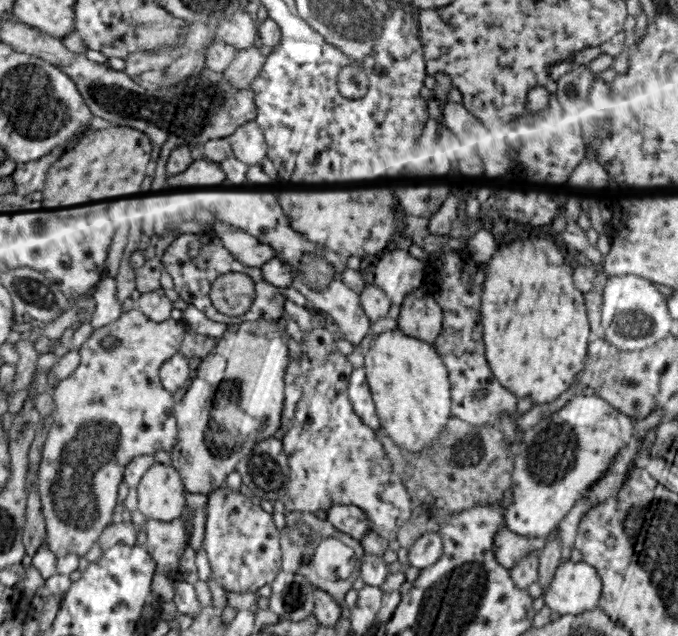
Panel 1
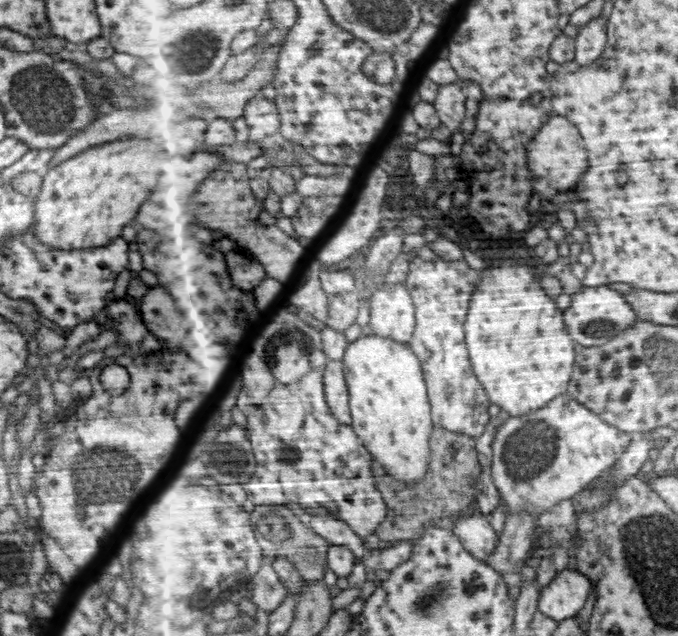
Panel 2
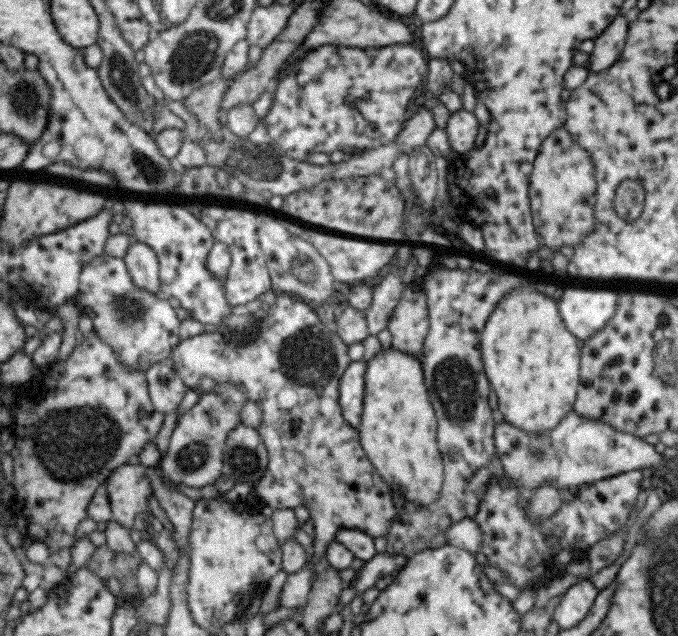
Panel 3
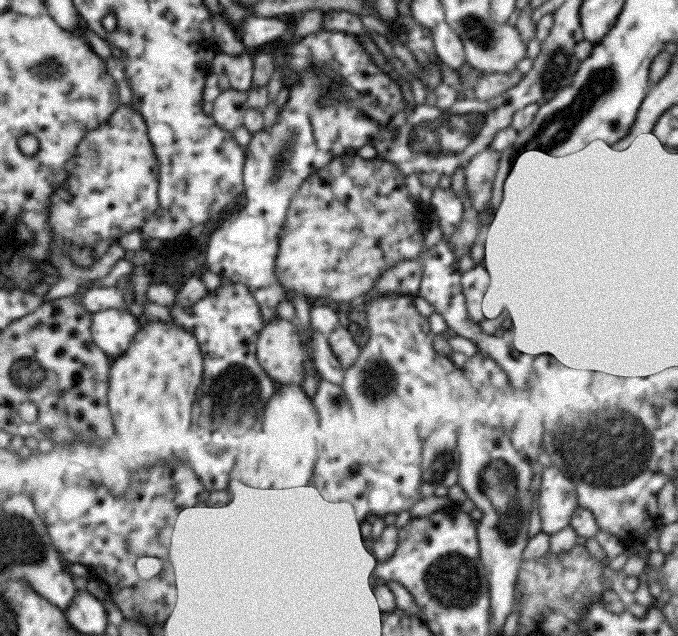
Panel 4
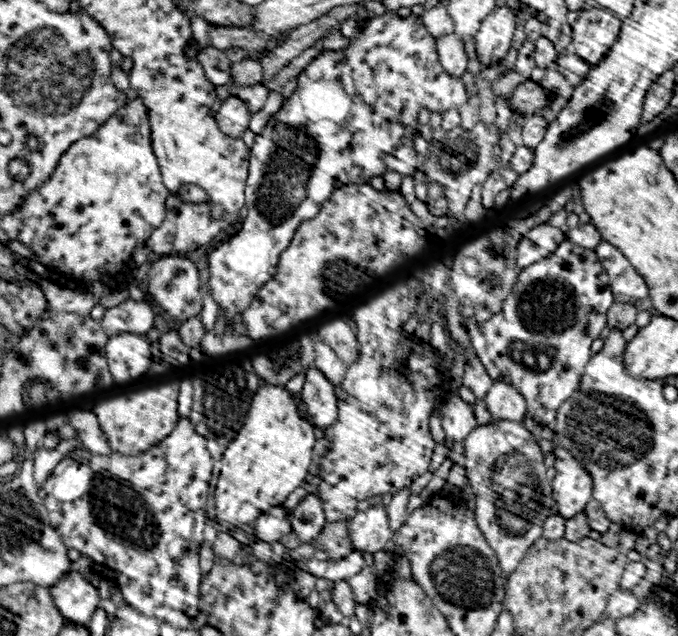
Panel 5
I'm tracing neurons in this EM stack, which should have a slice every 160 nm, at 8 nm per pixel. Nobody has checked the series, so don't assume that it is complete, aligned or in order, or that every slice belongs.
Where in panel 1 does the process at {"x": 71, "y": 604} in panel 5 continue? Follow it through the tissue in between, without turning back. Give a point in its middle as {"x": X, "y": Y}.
{"x": 575, "y": 588}

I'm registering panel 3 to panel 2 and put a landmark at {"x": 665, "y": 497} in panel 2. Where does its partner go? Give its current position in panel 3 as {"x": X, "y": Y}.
{"x": 672, "y": 502}

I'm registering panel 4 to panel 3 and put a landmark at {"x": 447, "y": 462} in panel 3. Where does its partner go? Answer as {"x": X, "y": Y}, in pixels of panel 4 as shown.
{"x": 225, "y": 473}

